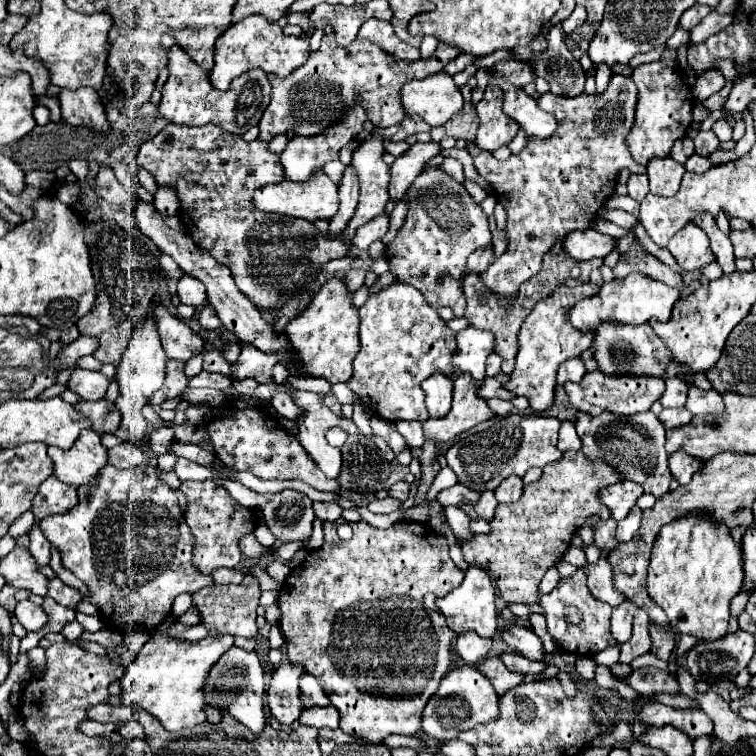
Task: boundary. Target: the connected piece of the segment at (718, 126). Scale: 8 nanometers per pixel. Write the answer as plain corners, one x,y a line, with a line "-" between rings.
717,119
713,125
713,133
719,137
719,141
729,141
731,139
731,125
727,123
727,119

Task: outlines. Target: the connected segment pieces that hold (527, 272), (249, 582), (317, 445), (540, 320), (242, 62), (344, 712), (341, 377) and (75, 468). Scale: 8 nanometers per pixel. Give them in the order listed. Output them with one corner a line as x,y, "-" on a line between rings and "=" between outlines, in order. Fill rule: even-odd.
617,75
603,93
595,95
581,93
579,97
559,97
547,91
537,99
537,103
543,111
549,111
557,117
557,129
551,137
547,137
547,141
529,141
519,155
511,155
505,161
495,159
487,151
479,151
473,141
467,143
477,173
491,185
493,195
507,211
507,249
481,273
483,283
501,295
515,295
523,281
537,275
543,255
553,247
555,241
561,241
565,233
593,227
599,209
615,193
617,173
623,167
627,167
631,173
645,173
645,167
635,163
631,151
627,149
627,133
631,131
637,105
637,87
629,77
=
245,575
239,585
227,585
227,583
215,583
209,587
199,589
193,593
193,607
201,615
201,623
217,633
231,633
241,637
255,637
257,625
255,625
255,609
259,605
261,589
255,575
=
295,391
293,393
293,403
299,405
303,409
303,413
297,417
297,425
299,425
299,435
297,439
301,441
301,445
305,447
305,451
315,459
315,463
323,469
323,473
327,477
337,477
339,471
341,471
341,451
331,447
325,439
325,433
327,429
331,429
333,426
340,426
349,435
357,435
358,429
352,419
340,418
323,401
317,393
309,393
309,391
=
585,283
569,289
567,285
559,285
549,297
541,299
525,323
521,325
519,333
519,353
515,359
515,369
507,381
507,389
513,391
515,395
523,395
529,399
531,409
535,411
545,411
553,403
555,395
555,373
559,363
563,363
569,357
579,357
585,349
589,349
593,341
593,331
581,331
575,329
569,321
569,311
571,307
581,299
581,297
591,297
599,291
597,285
=
259,15
245,17
243,21
231,25
215,43
215,67
209,73
209,79
215,89
227,91
231,81
245,73
251,67
261,67
265,73
277,77
287,77
299,69
309,57
309,41
297,35
285,35
283,29
=
327,521
323,525
325,531
325,543
323,547
309,551
309,555
305,557
305,561
301,565
297,565
291,575
285,579
281,595
279,595
279,609
281,609
281,619
279,619
279,627
283,631
285,643
287,643
287,657
291,663
301,663
305,667
307,673
311,673
313,677
317,677
317,681
323,685
325,693
329,695
331,703
339,709
341,715
341,729
353,737
359,737
363,741
369,743
381,743
387,735
391,733
399,733
399,735
409,735
413,737
419,729
421,729
421,713
423,713
423,705
427,705
427,701
431,699
431,693
435,693
435,689
439,687
439,681
447,675
449,667
451,667
451,657
449,657
449,649
451,649
451,639
457,637
455,631
451,631
445,625
445,617
437,611
431,611
425,607
423,597
427,593
433,593
437,597
449,593
451,589
455,589
461,581
463,581
463,571
451,561
449,557
449,545
445,541
443,535
439,535
431,525
423,525
423,523
411,523
411,521
397,521
395,525
391,525
389,529
377,529
367,525
365,521
359,523
351,523
353,529
353,537
349,541
339,539
337,535
337,527
343,521
=
331,277
315,293
311,305
285,327
291,347
299,353
303,369
313,377
325,377
329,383
349,381
353,359
359,353
359,317
353,307
353,295
347,289
345,277
=
83,429
81,435
79,435
79,439
73,443
71,449
63,451
59,447
49,447
47,453
49,453
51,461
53,461
53,469
55,469
53,473
55,473
55,477
59,481
75,485
75,487
95,483
95,477
97,477
99,469
107,465
107,449
101,445
101,439
99,439
99,435
93,429

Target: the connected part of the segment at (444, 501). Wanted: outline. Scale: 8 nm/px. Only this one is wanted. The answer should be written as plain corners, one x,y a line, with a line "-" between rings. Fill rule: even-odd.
457,483
457,485
449,487
449,489
443,489
437,495
437,499
439,499
439,503
443,507
447,507
447,505
459,505
459,503
475,505
479,501
479,493
473,491
473,489
469,489
469,487
465,487
463,483

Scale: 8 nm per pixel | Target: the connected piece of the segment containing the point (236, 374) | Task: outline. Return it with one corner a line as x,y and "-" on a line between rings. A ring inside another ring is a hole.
243,345
241,355
239,355
237,363
233,365
229,379
231,379
231,383
255,379
261,385
275,385
275,381
271,377
275,363
277,363
275,355
265,355
259,349
255,349
253,345

